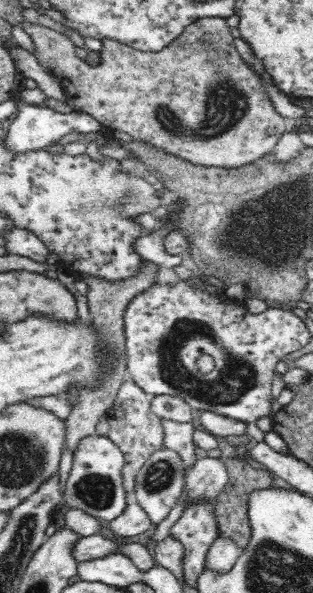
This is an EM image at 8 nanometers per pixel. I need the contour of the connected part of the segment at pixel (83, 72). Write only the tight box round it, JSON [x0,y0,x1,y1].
[18,18,290,169]

